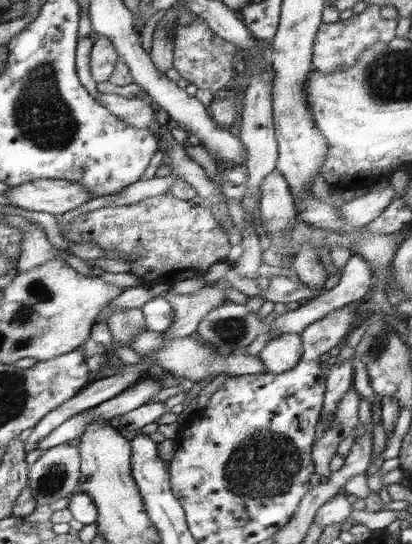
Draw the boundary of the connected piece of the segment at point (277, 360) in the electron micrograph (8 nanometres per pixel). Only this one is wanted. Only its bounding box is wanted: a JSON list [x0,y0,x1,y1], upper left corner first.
[258,332,303,374]

